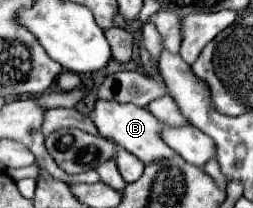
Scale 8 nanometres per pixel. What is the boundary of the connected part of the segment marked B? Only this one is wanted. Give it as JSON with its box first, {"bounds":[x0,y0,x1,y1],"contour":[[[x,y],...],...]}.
{"bounds":[91,100,175,164],"contour":[[[97,100],[93,110],[91,110],[91,118],[93,118],[93,122],[95,122],[95,126],[97,126],[97,130],[103,138],[109,138],[111,142],[119,144],[121,148],[125,148],[127,152],[137,156],[143,164],[161,162],[165,158],[175,156],[175,150],[171,150],[161,138],[163,124],[157,122],[157,118],[147,108],[139,108],[139,106],[133,106],[133,104]]]}

